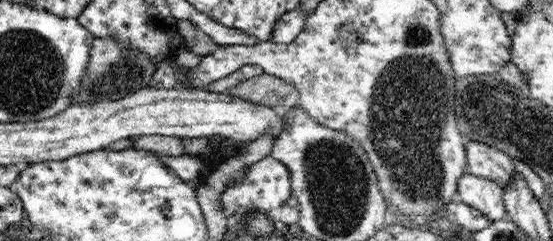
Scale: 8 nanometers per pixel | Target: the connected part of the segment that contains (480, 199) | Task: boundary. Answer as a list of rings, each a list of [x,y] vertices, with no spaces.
[[[467,172],[459,179],[457,199],[483,212],[487,219],[495,223],[507,218],[503,190],[494,181],[484,180]]]

